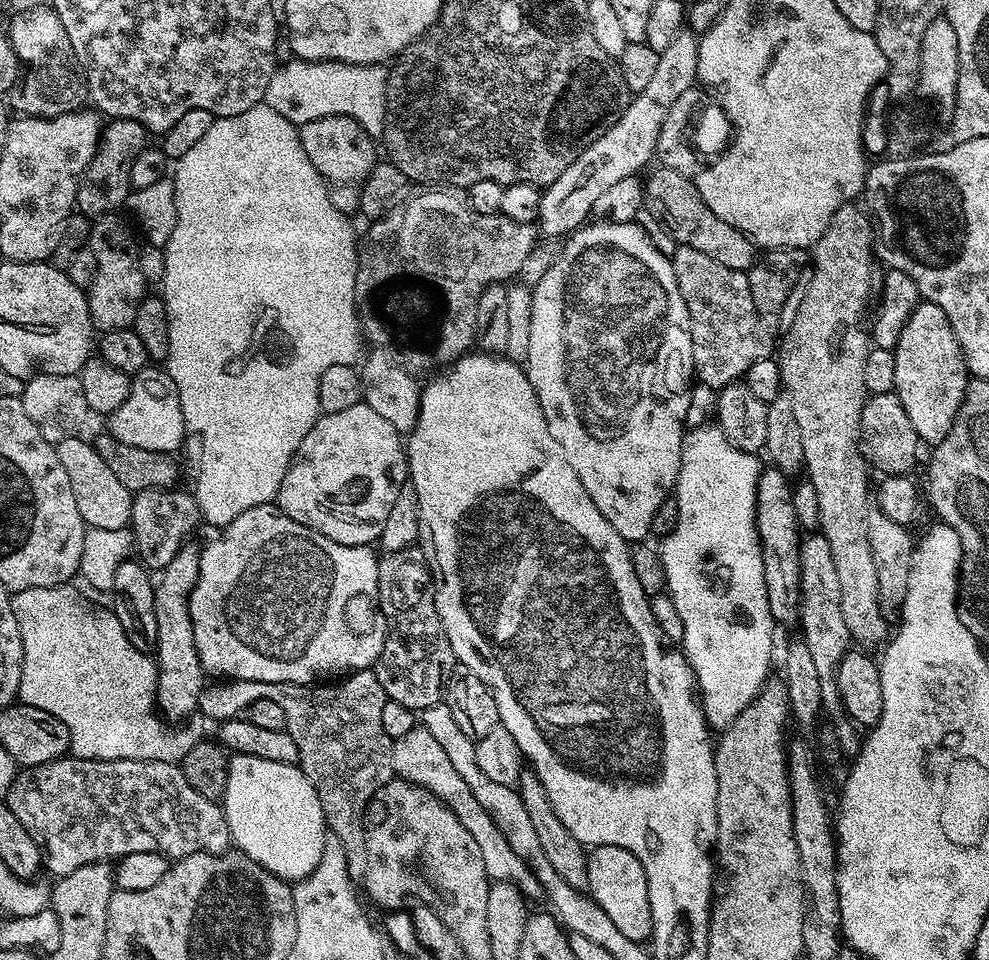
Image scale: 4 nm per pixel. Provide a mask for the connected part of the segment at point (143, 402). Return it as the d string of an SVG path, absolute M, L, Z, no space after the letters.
M149 366L143 372L131 377L130 394L118 410L108 417L107 431L118 442L129 446L142 447L143 450L175 453L175 448L185 443L184 415L182 402L178 402L178 386L174 386L167 371L160 366Z

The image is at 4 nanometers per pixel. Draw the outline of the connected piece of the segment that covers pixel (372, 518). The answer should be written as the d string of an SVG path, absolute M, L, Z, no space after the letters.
M366 403L338 414L323 414L302 438L278 490L275 503L294 522L310 526L346 546L379 541L394 498L408 479L406 444L377 411Z

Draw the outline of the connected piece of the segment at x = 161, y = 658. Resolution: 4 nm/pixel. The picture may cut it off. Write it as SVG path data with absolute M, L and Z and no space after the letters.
M199 543L184 544L182 550L178 550L174 562L170 562L170 566L159 573L160 580L158 576L158 583L155 585L154 610L158 622L154 641L156 703L165 717L173 716L176 722L187 721L197 711L199 696L206 685L206 673L194 646L194 626L188 609L188 596L198 582L201 551Z

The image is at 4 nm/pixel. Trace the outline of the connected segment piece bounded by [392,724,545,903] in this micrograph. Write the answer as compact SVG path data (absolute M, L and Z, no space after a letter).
M417 724L402 738L393 741L392 768L393 773L399 779L430 790L447 805L449 810L462 823L462 826L470 831L470 836L478 842L478 846L482 850L482 860L491 881L512 883L520 889L525 899L531 903L540 900L542 902L545 899L544 887L537 876L533 874L527 861L516 855L513 847L506 842L505 836L498 830L492 816L488 811L482 809L482 806L478 803L478 798L475 798L474 794L470 792L469 786L459 777L458 770L455 770L454 766L451 765L446 750L431 737L430 732L423 725Z

